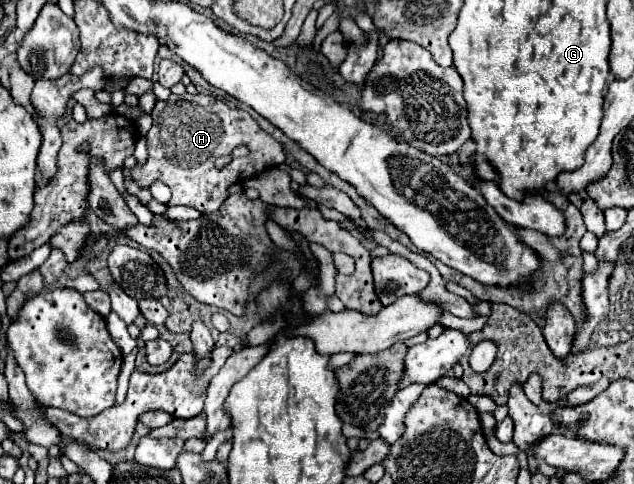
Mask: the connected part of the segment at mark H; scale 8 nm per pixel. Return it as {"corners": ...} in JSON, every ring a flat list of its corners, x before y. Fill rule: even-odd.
{"corners":[[171,95,167,101,157,101,153,111,153,127,147,133,149,157,145,167,123,169,123,175,133,179,139,177,139,187,151,187,151,183,165,183,173,197,169,205,195,207,203,215,219,211,221,203,229,197,227,187,253,179,257,173,285,163,283,145,267,135,259,123,243,109,231,109,223,101,211,95],[245,145,249,155,229,163,229,167,217,171,215,159,229,155,235,147]]}

